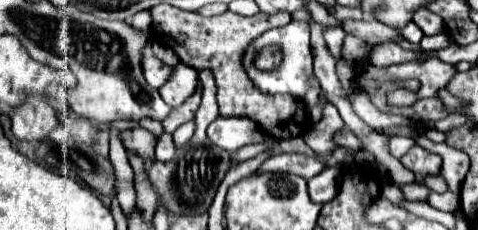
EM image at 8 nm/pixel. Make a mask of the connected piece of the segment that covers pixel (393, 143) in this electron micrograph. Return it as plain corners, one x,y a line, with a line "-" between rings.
390,137
388,139
388,151
396,159
400,159
408,151
410,145
414,145
414,139
410,139
410,137

